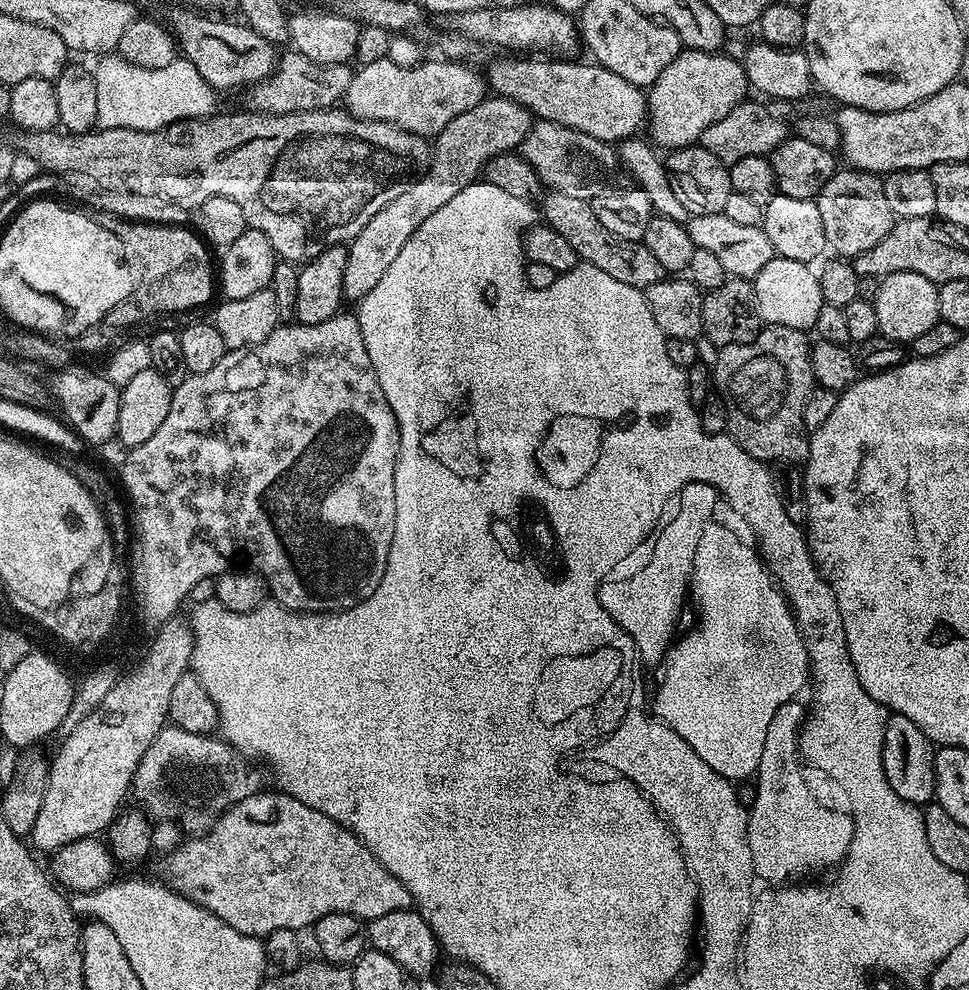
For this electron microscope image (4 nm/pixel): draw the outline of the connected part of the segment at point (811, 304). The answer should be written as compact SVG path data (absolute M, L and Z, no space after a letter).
M773 255L772 260L762 266L762 270L758 270L752 281L752 289L758 314L765 325L786 326L803 333L815 329L818 310L822 310L825 303L820 289L820 277L812 270L809 265L777 255Z

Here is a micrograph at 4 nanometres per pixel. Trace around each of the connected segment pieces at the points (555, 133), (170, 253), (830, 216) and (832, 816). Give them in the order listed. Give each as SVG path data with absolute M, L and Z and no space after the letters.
M536 120L533 123L524 139L522 155L538 174L541 185L554 192L570 194L570 198L591 202L595 196L617 183L617 149L609 141L590 138L590 134L558 126L549 120Z
M101 211L98 219L103 228L113 232L123 242L124 254L134 273L131 297L108 312L107 323L124 328L155 312L192 312L211 298L212 288L208 285L208 275L211 272L213 275L214 260L208 257L209 245L191 227L133 222L106 211Z
M849 167L848 172L838 170L822 186L820 195L815 197L818 210L822 214L822 227L826 229L826 242L837 257L855 258L866 254L886 234L890 234L894 217L886 202L884 181L875 172L861 172L859 168Z
M795 700L783 703L774 712L766 730L765 745L762 746L762 756L759 758L759 768L754 777L756 792L754 800L749 805L747 822L747 842L750 847L750 856L753 873L773 884L784 884L804 874L820 872L830 867L837 867L848 853L853 842L853 820L847 811L832 810L820 802L810 790L804 778L800 760L800 733L806 717L801 705Z

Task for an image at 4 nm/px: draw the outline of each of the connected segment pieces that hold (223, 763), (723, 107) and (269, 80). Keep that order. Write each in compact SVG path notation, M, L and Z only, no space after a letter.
M165 726L160 729L158 738L154 738L150 750L146 750L132 779L131 791L134 796L136 792L140 799L139 807L147 810L153 817L175 818L180 812L180 804L176 801L175 786L168 784L168 772L180 772L180 784L188 788L190 795L212 796L216 810L224 810L242 802L242 798L261 791L260 772L248 764L251 763L235 748L215 735L190 733L175 726Z
M693 48L682 50L658 74L658 78L647 89L646 99L648 101L648 115L646 117L647 131L652 131L651 143L664 150L675 150L678 148L691 148L699 141L700 135L706 130L706 126L714 126L718 118L726 118L734 106L738 106L741 100L749 95L750 85L744 73L743 63L732 56L723 56L723 51L699 52Z
M289 51L289 56L279 57L276 69L265 80L251 85L248 100L253 109L270 114L309 112L339 105L347 97L353 69L348 64L319 64L299 52Z

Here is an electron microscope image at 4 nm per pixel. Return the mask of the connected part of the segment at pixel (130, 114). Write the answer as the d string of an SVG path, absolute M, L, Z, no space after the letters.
M114 54L101 60L93 71L98 98L96 123L100 128L153 132L168 124L177 124L179 120L207 118L217 111L217 93L186 59L174 59L169 65L156 70L134 66Z

